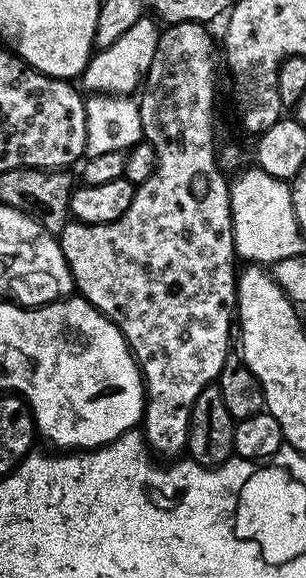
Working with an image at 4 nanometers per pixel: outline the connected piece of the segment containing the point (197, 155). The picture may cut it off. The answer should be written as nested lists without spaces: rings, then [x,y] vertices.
[[[181,22],[175,23],[173,25],[166,25],[164,29],[160,31],[158,36],[158,47],[155,48],[154,59],[151,61],[151,66],[147,73],[143,76],[143,89],[140,91],[141,98],[139,97],[139,105],[141,107],[141,132],[144,141],[151,144],[151,148],[157,154],[157,167],[151,172],[151,176],[147,176],[147,180],[143,180],[134,189],[133,199],[131,204],[127,208],[127,212],[123,212],[123,216],[119,216],[119,220],[111,220],[107,224],[87,224],[86,222],[79,222],[76,220],[66,221],[65,227],[61,229],[59,235],[59,241],[61,247],[63,248],[63,256],[67,260],[67,264],[71,268],[71,276],[73,277],[73,285],[75,287],[76,293],[80,297],[84,298],[85,301],[89,302],[94,306],[95,309],[99,311],[103,316],[107,316],[114,322],[119,328],[119,332],[123,332],[123,336],[127,340],[129,345],[129,351],[132,352],[134,360],[137,361],[137,367],[141,369],[141,376],[145,383],[145,412],[143,415],[143,433],[146,442],[149,444],[149,449],[154,455],[160,456],[162,459],[169,458],[168,460],[173,460],[178,457],[177,454],[186,449],[189,440],[189,421],[191,420],[191,407],[195,404],[195,400],[199,396],[199,392],[203,392],[205,386],[211,386],[216,383],[217,379],[221,376],[221,369],[223,364],[227,359],[229,359],[231,353],[231,347],[229,347],[229,333],[234,333],[235,330],[235,311],[237,308],[237,276],[238,271],[233,270],[233,262],[235,263],[235,251],[233,248],[233,217],[231,216],[231,200],[229,199],[229,187],[230,183],[225,182],[226,171],[223,169],[219,161],[219,150],[218,147],[213,147],[213,89],[217,86],[217,66],[213,63],[213,38],[209,35],[210,27],[204,22]]]

